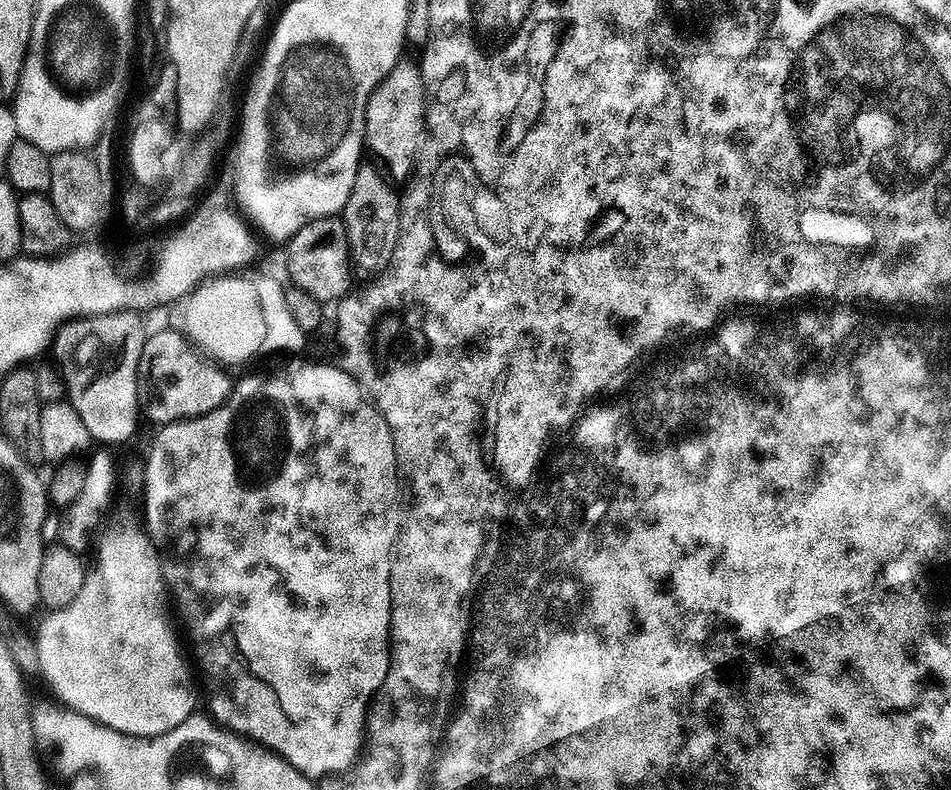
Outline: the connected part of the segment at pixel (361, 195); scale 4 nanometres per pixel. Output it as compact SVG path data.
M362 166L357 170L350 198L346 198L346 206L342 213L351 267L355 271L357 268L358 271L365 272L368 278L375 277L388 267L398 242L400 221L400 202L397 193L392 193L388 186L389 181L377 172L368 166Z

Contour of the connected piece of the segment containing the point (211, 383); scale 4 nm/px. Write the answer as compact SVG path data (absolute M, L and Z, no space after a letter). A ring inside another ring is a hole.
M183 331L155 332L149 335L142 346L142 354L138 358L138 408L153 420L153 425L169 424L175 420L187 420L190 416L201 416L219 406L232 393L233 377L228 377L219 363L213 362L207 355L201 354L190 343Z

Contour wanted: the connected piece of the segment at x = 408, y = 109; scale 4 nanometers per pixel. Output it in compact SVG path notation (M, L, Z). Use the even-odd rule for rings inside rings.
M416 62L395 64L387 78L370 94L364 111L364 143L367 151L372 151L384 163L383 171L393 181L404 182L412 175L426 132L424 106L424 84L420 81L420 65Z

